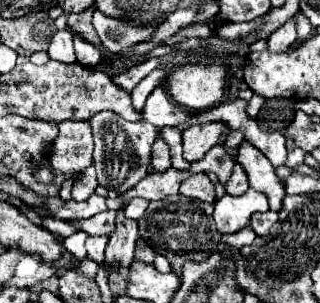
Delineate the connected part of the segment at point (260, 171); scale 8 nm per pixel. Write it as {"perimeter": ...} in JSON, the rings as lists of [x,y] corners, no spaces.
{"perimeter":[[[242,141],[238,147],[238,163],[246,169],[248,183],[252,189],[264,193],[270,201],[272,211],[282,209],[282,199],[284,199],[284,183],[274,175],[274,167],[270,161],[256,149],[250,141]]]}

